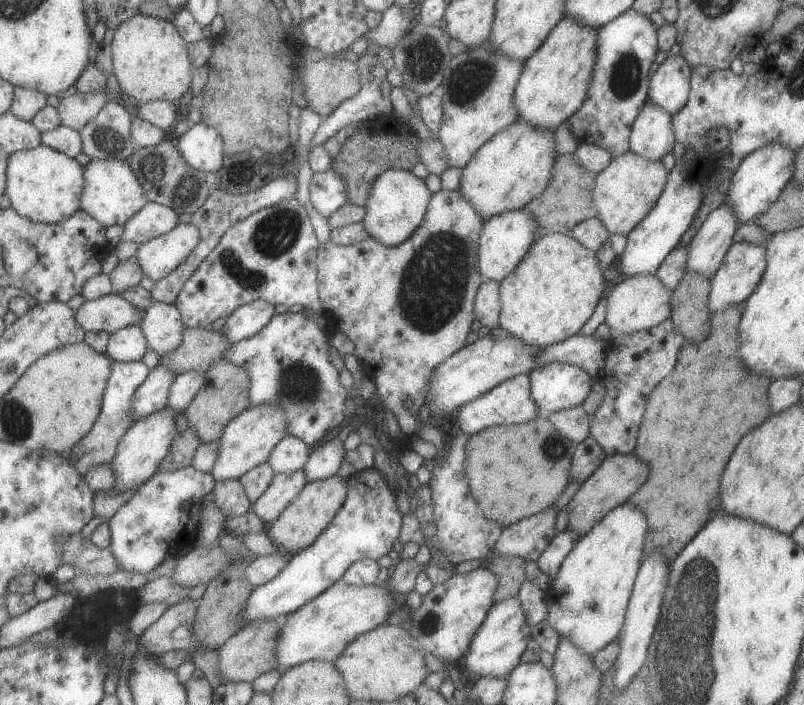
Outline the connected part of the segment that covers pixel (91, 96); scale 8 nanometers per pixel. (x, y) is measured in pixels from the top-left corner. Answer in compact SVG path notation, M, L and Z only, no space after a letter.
M76 92L64 99L60 98L58 109L62 115L62 124L78 131L83 130L99 116L107 103L107 92Z

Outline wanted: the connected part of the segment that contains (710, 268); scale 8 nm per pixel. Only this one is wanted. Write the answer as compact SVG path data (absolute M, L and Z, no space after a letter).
M725 202L713 209L688 243L686 272L711 277L719 268L737 230L736 214Z

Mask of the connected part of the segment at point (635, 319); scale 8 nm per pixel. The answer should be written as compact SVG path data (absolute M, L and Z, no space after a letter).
M654 274L621 278L607 297L604 323L610 328L612 334L632 333L657 326L663 320L670 318L671 293L672 291L665 288Z

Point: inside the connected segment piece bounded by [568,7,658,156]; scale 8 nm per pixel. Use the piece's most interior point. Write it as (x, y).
(626, 45)

